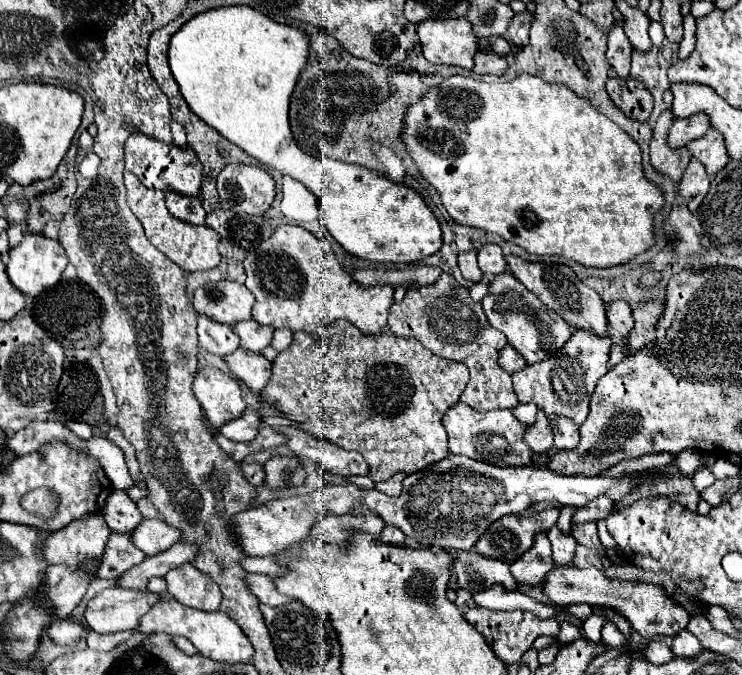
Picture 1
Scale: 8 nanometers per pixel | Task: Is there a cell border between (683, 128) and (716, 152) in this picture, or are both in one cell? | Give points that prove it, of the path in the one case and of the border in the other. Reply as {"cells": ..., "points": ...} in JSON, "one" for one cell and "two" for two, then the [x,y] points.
{"cells":"two","points":[[686,146],[690,141],[693,141],[694,139],[699,139],[702,135],[705,135],[705,132],[711,128]]}

